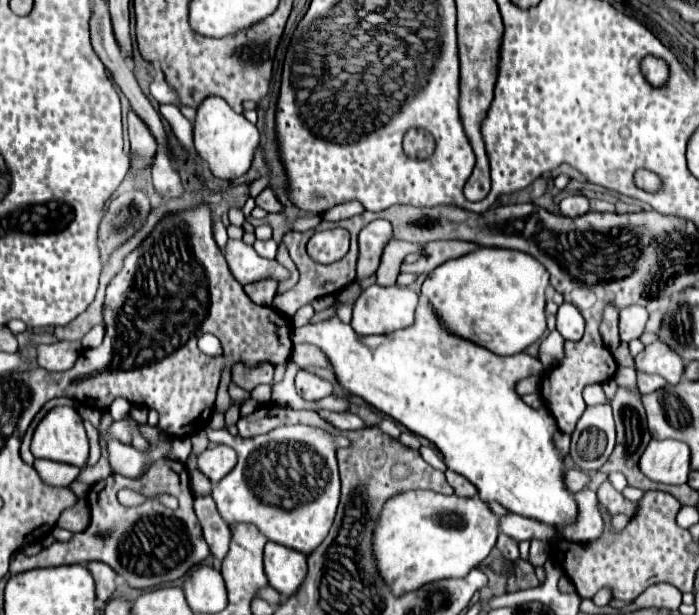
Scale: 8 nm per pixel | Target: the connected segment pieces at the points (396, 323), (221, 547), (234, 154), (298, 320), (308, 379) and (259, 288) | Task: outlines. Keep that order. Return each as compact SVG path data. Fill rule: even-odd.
M371 284L369 288L363 290L359 300L353 306L353 318L351 318L351 328L359 336L369 336L369 334L391 334L395 330L407 328L415 320L415 308L417 308L417 294L409 288L401 286L391 286L383 288L379 284Z
M211 494L195 496L195 514L197 514L199 524L203 528L203 538L209 544L211 554L215 558L223 560L227 556L227 552L229 552L231 530L229 530L227 524L223 524Z
M211 96L197 108L197 116L193 122L193 144L215 178L235 180L243 176L251 166L253 154L259 146L259 130L243 114L233 112L233 108L223 98Z
M307 304L307 306L303 306L303 308L299 308L297 310L297 314L293 316L293 320L291 320L291 324L293 324L293 328L299 328L299 326L305 326L305 324L309 324L311 322L311 318L313 318L313 308L311 308L311 304Z
M299 370L297 372L297 378L295 378L295 384L297 384L297 392L299 396L303 396L305 400L321 400L329 394L333 394L333 386L331 382L307 372L307 370Z
M265 278L265 280L259 280L255 284L247 284L245 292L255 304L271 306L271 302L275 298L275 292L277 292L277 282L271 280L271 278Z

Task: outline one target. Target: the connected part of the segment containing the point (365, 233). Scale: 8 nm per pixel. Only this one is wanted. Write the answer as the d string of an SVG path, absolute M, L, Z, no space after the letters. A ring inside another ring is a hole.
M373 220L359 232L357 278L367 278L375 274L381 262L383 248L391 238L393 238L393 230L387 220Z

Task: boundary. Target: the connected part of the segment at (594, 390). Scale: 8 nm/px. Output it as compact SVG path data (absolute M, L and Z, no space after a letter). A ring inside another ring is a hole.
M593 384L593 386L587 386L585 392L583 392L583 396L585 396L587 406L595 406L595 404L603 404L603 402L607 402L607 398L605 398L601 386L595 386L595 384Z

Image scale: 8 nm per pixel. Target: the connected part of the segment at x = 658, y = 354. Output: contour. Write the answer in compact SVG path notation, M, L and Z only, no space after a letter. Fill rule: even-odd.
M663 342L649 344L643 352L635 356L635 370L645 374L657 374L669 384L683 380L683 360Z

